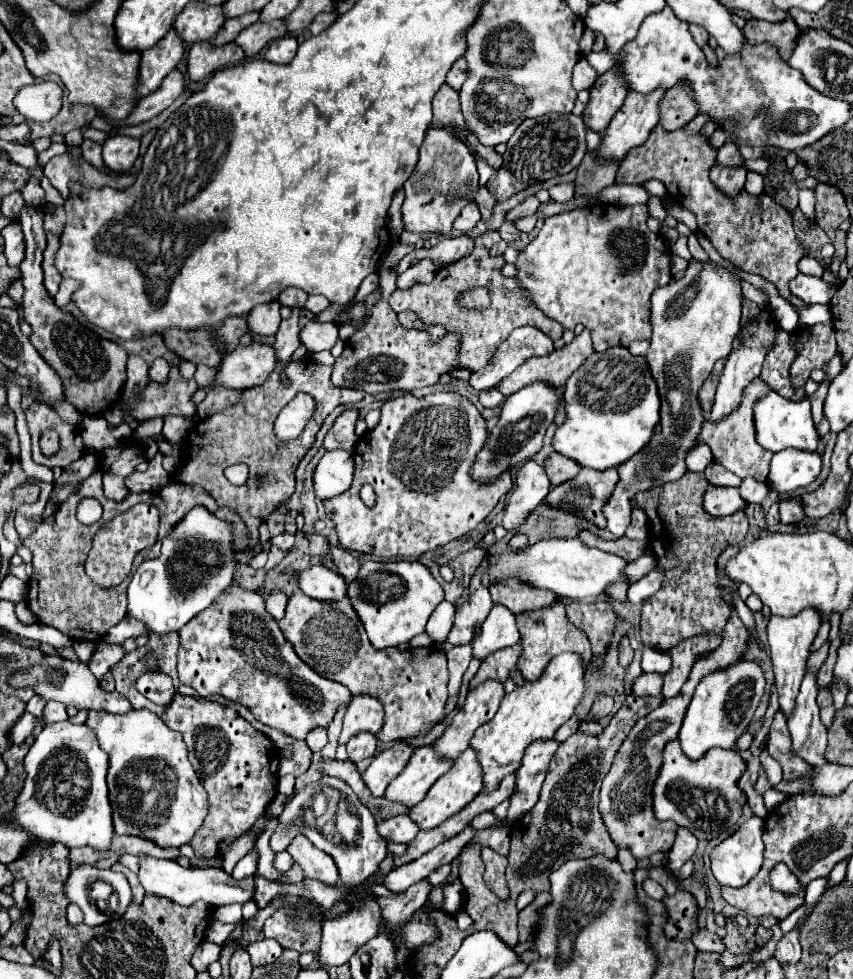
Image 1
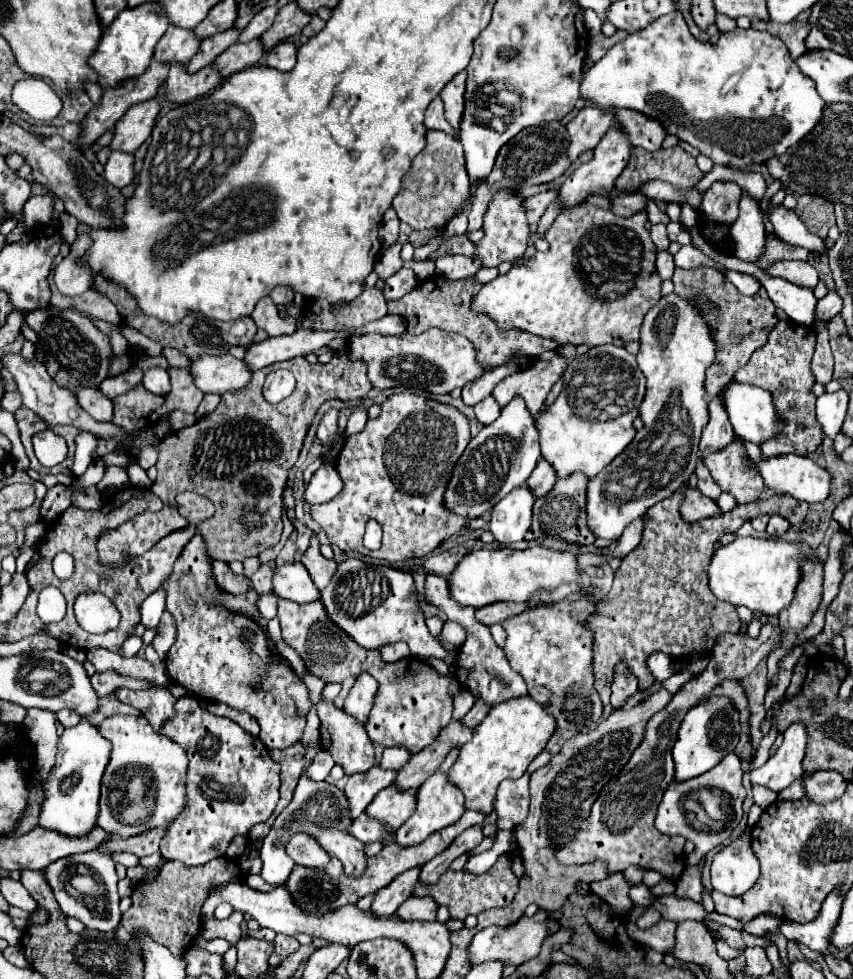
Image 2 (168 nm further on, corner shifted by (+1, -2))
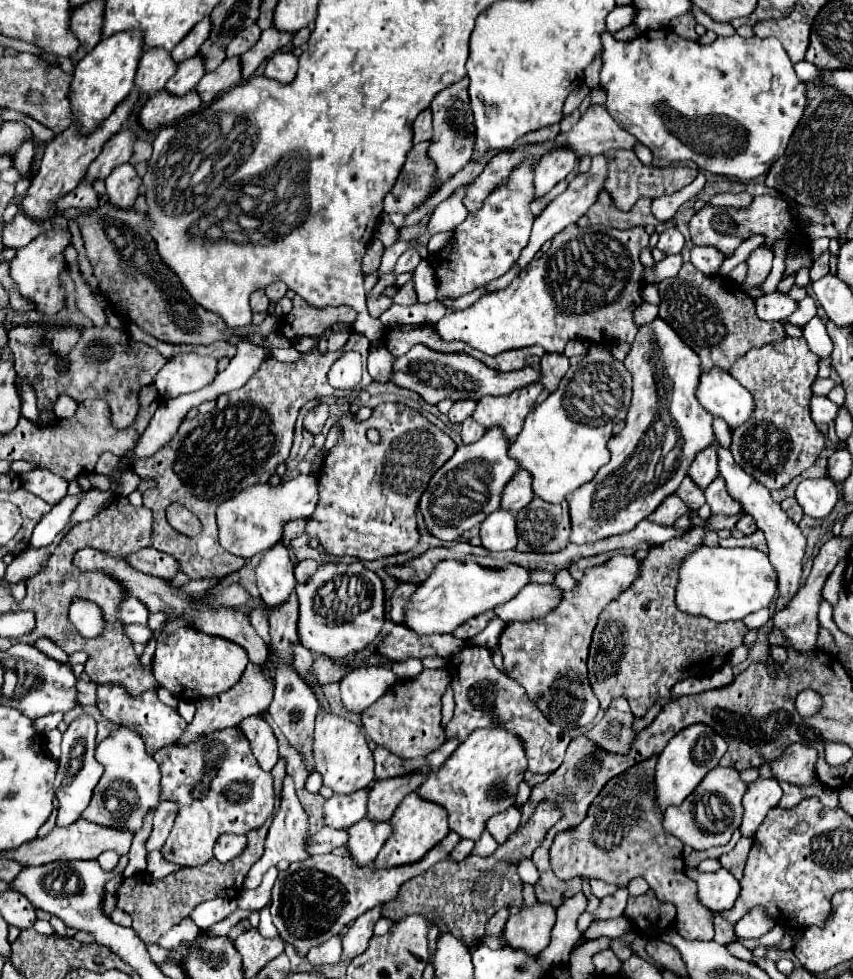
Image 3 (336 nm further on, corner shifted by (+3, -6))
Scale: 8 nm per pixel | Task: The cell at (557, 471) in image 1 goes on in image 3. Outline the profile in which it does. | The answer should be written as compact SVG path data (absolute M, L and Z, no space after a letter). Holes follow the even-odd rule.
M518 470L518 474L514 474L514 478L506 484L506 490L502 493L500 508L510 510L510 512L518 512L524 506L528 506L530 500L534 498L530 482L532 482L530 474L526 470Z

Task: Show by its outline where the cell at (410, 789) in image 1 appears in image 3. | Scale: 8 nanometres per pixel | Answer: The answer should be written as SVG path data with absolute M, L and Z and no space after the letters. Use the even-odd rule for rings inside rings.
M360 820L358 824L348 828L348 842L346 850L350 852L350 858L356 866L368 866L378 856L378 850L390 836L390 822L370 822Z

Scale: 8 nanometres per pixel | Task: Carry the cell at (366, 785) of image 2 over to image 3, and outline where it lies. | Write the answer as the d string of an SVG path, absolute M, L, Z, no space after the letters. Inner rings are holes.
M358 790L354 794L334 794L324 804L324 824L334 830L346 830L354 822L366 816L368 790Z

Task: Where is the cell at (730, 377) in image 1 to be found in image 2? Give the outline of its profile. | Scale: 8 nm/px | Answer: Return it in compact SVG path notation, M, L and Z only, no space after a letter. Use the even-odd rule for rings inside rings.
M718 394L710 402L710 422L702 430L702 440L700 440L700 452L702 456L722 450L732 442L734 430L732 424L728 422L728 412L724 406L724 394Z

